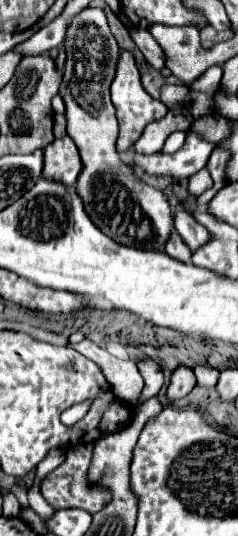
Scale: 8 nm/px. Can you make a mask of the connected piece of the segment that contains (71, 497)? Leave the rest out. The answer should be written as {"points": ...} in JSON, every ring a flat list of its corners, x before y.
{"points":[[87,443,87,447,71,447,67,451,67,459,63,465,59,465,55,471,51,471,47,475,47,479,41,485,41,493,47,499,47,503,55,509,69,509,69,507,79,507,85,509,89,513,95,513,103,507,103,503,107,503,107,499,111,499,111,495,107,495,105,487,95,487,95,483,91,483,87,479,87,471,91,465,91,451,93,451,95,443]]}

